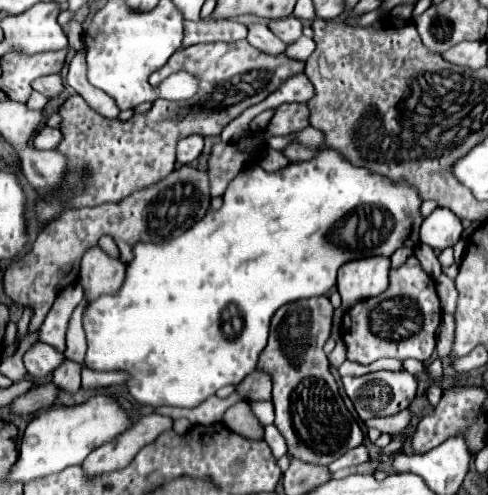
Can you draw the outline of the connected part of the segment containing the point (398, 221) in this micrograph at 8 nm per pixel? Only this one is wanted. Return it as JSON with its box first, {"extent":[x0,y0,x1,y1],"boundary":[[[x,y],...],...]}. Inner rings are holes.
{"extent":[84,146,422,408],"boundary":[[[326,146],[314,158],[310,158],[302,164],[290,164],[278,172],[266,172],[258,164],[252,164],[252,166],[244,168],[228,184],[228,188],[222,196],[220,210],[208,210],[200,222],[196,222],[190,230],[186,230],[176,240],[170,240],[164,244],[142,244],[140,242],[134,246],[134,260],[126,268],[126,280],[124,280],[120,292],[114,296],[100,296],[84,312],[84,330],[86,330],[86,340],[88,340],[88,352],[86,352],[84,366],[90,370],[128,370],[132,374],[132,378],[128,382],[128,390],[130,390],[132,398],[136,398],[144,406],[196,408],[208,396],[216,394],[216,390],[220,390],[222,386],[240,384],[250,372],[256,370],[258,356],[264,350],[266,338],[268,338],[268,326],[264,326],[264,324],[270,324],[272,314],[282,304],[288,304],[288,302],[294,302],[300,298],[328,294],[328,290],[336,284],[336,270],[342,264],[346,264],[348,260],[368,258],[368,256],[376,256],[376,254],[392,256],[396,248],[418,244],[418,226],[422,222],[420,204],[422,204],[422,200],[414,186],[410,186],[406,182],[392,182],[390,178],[370,172],[368,168],[352,166],[340,152],[336,152],[334,148],[326,148]],[[340,224],[348,226],[348,240],[344,240],[342,244],[340,244],[340,240],[338,242],[332,240],[332,234],[340,230]]]}

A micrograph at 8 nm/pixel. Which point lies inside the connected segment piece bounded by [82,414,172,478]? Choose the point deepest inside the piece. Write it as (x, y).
(120, 452)

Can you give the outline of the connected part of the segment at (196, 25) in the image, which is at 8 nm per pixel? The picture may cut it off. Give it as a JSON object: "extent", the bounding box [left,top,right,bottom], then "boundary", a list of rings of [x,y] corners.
{"extent":[178,18,246,50],"boundary":[[[208,18],[208,20],[196,20],[196,22],[192,22],[192,20],[184,20],[184,38],[182,41],[182,46],[178,50],[182,50],[182,48],[186,48],[188,44],[198,44],[198,42],[214,42],[214,40],[222,40],[222,42],[234,42],[234,40],[240,40],[240,38],[246,38],[246,26],[244,24],[240,24],[240,22],[236,22],[236,20],[212,20],[212,18]]]}

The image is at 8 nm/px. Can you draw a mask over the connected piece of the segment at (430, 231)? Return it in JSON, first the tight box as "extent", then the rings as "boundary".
{"extent":[420,208,462,250],"boundary":[[[436,208],[420,228],[420,240],[432,248],[444,250],[454,246],[462,236],[462,224],[454,212],[446,208]]]}

